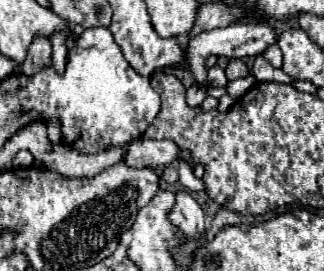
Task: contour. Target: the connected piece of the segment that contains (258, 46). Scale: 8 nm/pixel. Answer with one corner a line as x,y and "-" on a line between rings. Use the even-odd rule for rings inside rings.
248,22
248,24
230,24
226,28
216,28
216,30
210,30
210,32
202,32
200,36
188,40
186,44
186,62
196,78
196,82
200,86
206,87
206,94
214,98
219,99
225,95
225,88
215,88
207,83
207,68
205,67
206,58
210,54
216,54
216,56
226,56
226,58
246,58
246,56
258,56
258,54
264,54
264,50
272,44
276,44
278,40
278,34
274,32
272,26
268,26
266,22

